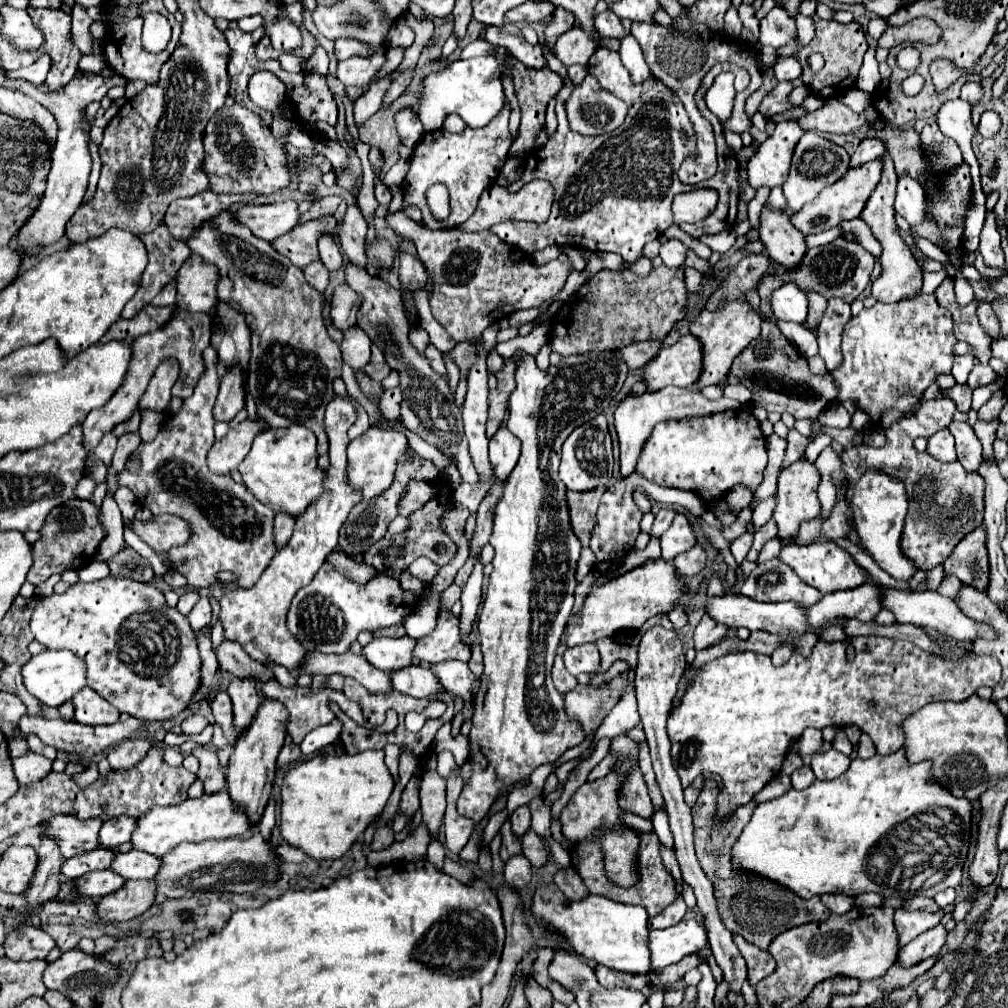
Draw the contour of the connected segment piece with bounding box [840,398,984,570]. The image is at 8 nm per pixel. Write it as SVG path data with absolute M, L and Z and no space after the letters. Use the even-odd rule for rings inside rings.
M948 398L922 402L916 414L898 420L896 424L892 424L892 428L886 428L886 444L882 448L860 444L860 446L842 448L840 454L842 470L846 472L848 478L848 492L846 492L848 500L852 496L852 488L856 486L856 480L862 476L862 472L868 470L880 470L904 482L910 508L906 514L900 548L904 556L908 556L912 564L916 564L918 570L932 570L934 566L942 564L952 554L954 546L964 536L968 536L968 532L978 528L984 518L984 480L942 480L942 477L950 477L949 472L966 474L966 470L958 460L951 463L938 462L932 456L928 456L927 452L920 453L912 448L914 438L928 439L939 430L947 428L952 422L954 412L956 412L956 404ZM926 472L938 472L938 476L934 480L924 480Z

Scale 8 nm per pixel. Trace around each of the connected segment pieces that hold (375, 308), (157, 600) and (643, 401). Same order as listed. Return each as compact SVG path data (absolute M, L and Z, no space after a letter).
M348 262L344 268L346 284L364 296L364 302L358 310L358 326L370 336L370 340L384 352L386 362L392 370L400 374L400 388L402 388L402 402L400 402L400 420L402 424L424 438L428 444L436 446L442 454L446 454L456 468L460 470L464 482L476 484L478 472L472 468L472 460L468 456L468 440L464 440L464 426L460 408L454 404L452 390L448 386L448 378L434 372L428 364L428 358L418 352L410 340L410 324L404 314L400 290L388 286L382 278L372 278L364 268Z
M102 578L96 582L76 582L72 588L68 588L64 594L52 594L48 598L42 598L38 602L38 606L34 608L32 620L30 620L30 630L34 634L34 638L46 646L46 648L66 648L70 650L74 656L82 658L86 662L86 676L88 676L88 686L100 694L104 700L108 700L112 706L116 706L122 714L128 716L136 716L140 720L148 720L148 722L166 722L166 720L174 720L182 710L188 708L196 688L200 688L200 654L198 654L198 644L196 644L196 632L190 628L190 622L186 616L182 616L176 608L168 610L168 604L164 600L164 594L154 586L154 584L144 584L144 582L136 582L132 578Z
M668 386L660 392L652 392L652 394L642 394L638 398L624 398L620 402L620 406L616 408L616 432L620 438L620 476L628 478L638 462L638 456L648 440L648 436L652 436L652 428L662 422L662 420L684 420L684 418L696 418L696 416L710 416L716 412L724 412L724 410L732 410L738 408L740 404L736 400L730 398L718 398L718 400L708 400L706 396L702 396L698 390L694 388L676 388L676 386Z

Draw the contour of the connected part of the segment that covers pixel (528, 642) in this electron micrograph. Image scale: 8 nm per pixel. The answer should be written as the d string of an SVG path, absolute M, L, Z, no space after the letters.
M608 350L565 357L558 367L566 368L550 366L550 370L542 372L538 370L534 358L524 354L516 370L516 390L510 396L508 430L522 442L522 454L516 468L506 478L504 492L494 506L492 516L492 534L488 542L496 552L492 560L494 572L490 574L486 600L478 618L480 646L484 654L484 674L480 676L480 686L484 688L472 700L474 718L468 732L468 760L472 764L472 774L456 802L458 814L474 820L474 826L478 826L484 816L488 816L492 804L502 792L506 792L506 788L518 782L528 782L530 774L538 766L558 760L566 750L582 744L586 738L580 724L566 716L564 696L554 688L550 676L556 648L562 640L574 606L576 568L580 558L580 540L572 532L566 488L558 476L558 462L560 448L568 434L580 424L586 424L588 420L602 414L616 398L628 376L628 366L618 358L616 350Z

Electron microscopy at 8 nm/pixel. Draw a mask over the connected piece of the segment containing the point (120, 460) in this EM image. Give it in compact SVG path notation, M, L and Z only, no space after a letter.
M136 432L136 434L124 434L124 436L120 436L118 438L118 446L116 446L116 452L114 452L114 458L112 458L112 464L110 464L110 468L108 468L108 491L111 492L112 495L119 488L119 484L116 480L118 480L118 474L124 470L124 464L126 464L126 460L128 460L128 456L136 450L140 446L140 434Z

